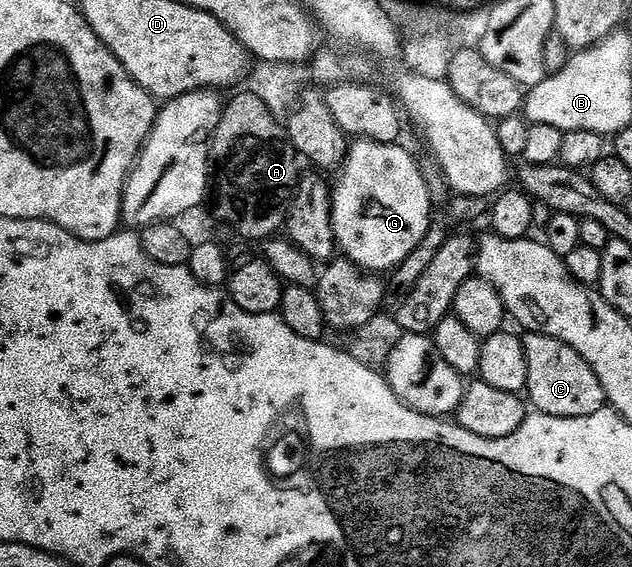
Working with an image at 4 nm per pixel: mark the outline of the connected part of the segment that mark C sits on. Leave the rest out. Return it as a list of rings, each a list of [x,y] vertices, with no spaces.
[[[544,341],[541,344],[540,367],[538,363],[530,387],[530,399],[535,410],[537,407],[541,416],[559,419],[590,419],[599,416],[603,412],[600,410],[608,403],[608,395],[592,366],[564,343]]]

